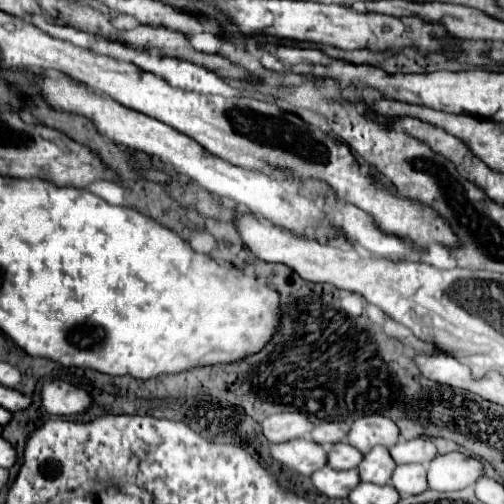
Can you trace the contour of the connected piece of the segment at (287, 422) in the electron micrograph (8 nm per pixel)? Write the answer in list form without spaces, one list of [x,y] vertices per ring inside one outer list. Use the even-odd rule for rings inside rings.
[[[277,413],[267,417],[261,425],[263,425],[263,435],[269,439],[269,443],[283,443],[307,437],[313,429],[309,419],[301,413]]]

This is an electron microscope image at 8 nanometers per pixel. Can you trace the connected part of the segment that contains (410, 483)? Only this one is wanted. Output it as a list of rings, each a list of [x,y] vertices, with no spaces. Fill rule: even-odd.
[[[397,465],[391,477],[391,485],[399,491],[401,497],[423,493],[427,489],[425,467],[423,465]]]

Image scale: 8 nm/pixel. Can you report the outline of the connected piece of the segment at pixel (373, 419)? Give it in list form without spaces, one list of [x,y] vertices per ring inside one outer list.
[[[369,415],[355,419],[345,437],[345,441],[355,449],[359,449],[361,453],[369,453],[369,449],[375,445],[391,447],[397,443],[397,439],[399,439],[397,425],[383,415]]]

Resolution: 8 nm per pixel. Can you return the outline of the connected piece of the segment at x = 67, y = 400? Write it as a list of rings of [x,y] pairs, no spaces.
[[[45,381],[41,387],[41,403],[51,415],[79,415],[91,405],[91,397],[65,381]]]

